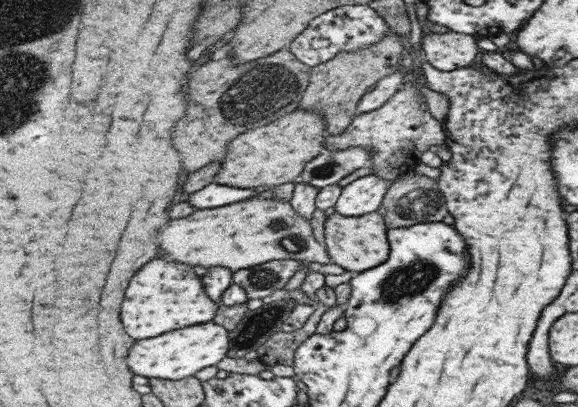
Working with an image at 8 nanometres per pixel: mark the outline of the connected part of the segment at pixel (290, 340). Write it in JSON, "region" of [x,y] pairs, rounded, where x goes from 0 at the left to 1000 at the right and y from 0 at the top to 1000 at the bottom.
{"region":[[[552,747],[524,806],[502,818],[486,811],[464,826],[464,835],[446,853],[445,880],[464,899],[507,899],[516,855],[548,816],[557,774],[569,757],[573,754]]]}

